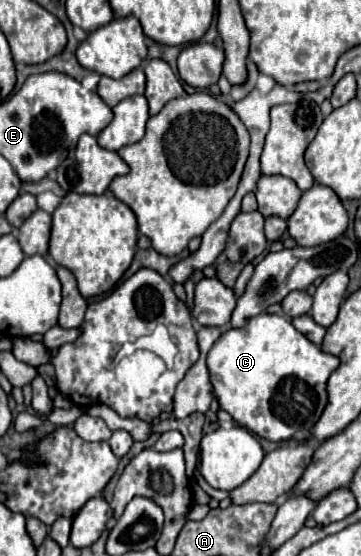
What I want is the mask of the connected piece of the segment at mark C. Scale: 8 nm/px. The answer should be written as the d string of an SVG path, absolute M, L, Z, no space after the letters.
M261 313L243 329L223 333L211 347L207 365L221 409L263 439L289 441L307 435L319 421L327 405L327 381L339 359L311 343L287 317Z

